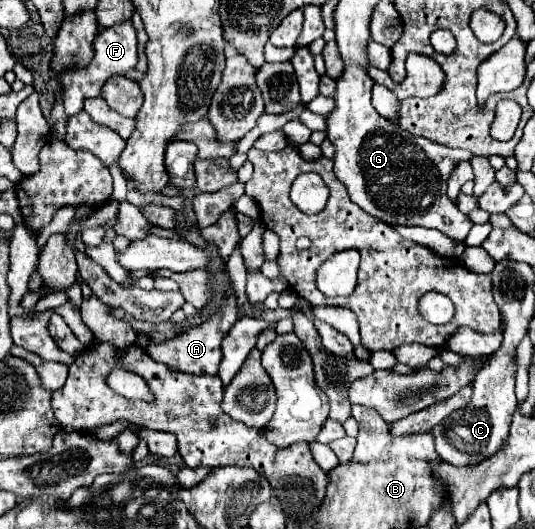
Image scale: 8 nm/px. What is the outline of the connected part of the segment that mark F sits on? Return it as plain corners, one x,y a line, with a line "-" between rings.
132,21
112,25
106,31
98,33
98,37
94,41
94,61
84,69
70,69
62,75
62,85
64,85
62,105
64,105
64,111
68,117
84,111
84,101
98,97
106,79
110,79
114,75
126,75
130,69
136,67
136,61
138,61
136,43
138,41
136,41
136,31
132,27

